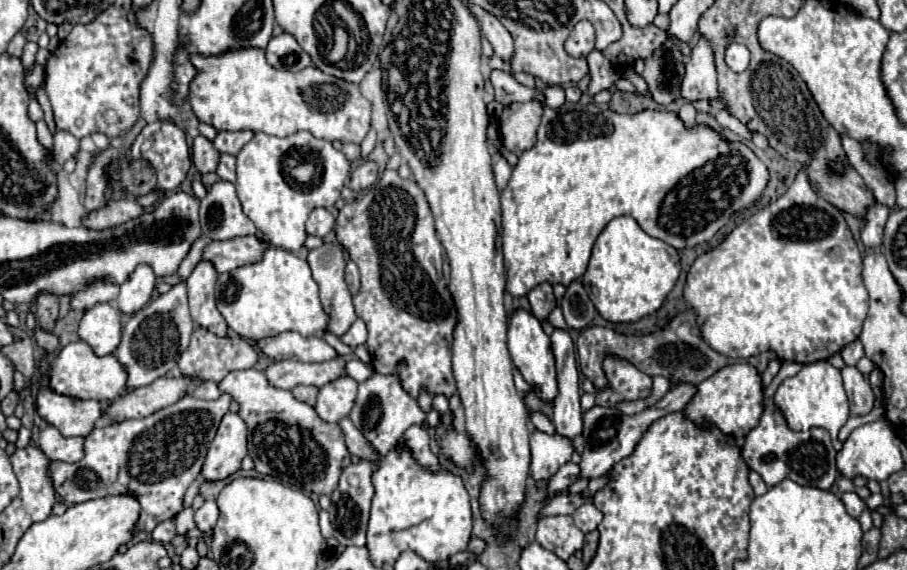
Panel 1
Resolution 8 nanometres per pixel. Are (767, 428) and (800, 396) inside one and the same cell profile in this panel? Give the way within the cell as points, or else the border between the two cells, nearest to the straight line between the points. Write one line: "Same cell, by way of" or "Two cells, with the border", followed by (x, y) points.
Two cells, with the border (773, 401), (775, 401), (775, 404), (779, 406), (781, 412), (785, 415), (791, 430), (807, 431), (816, 427), (825, 428)

